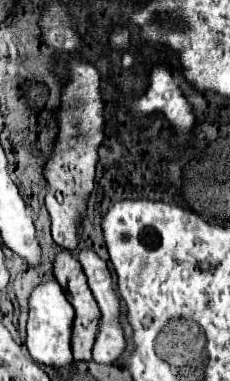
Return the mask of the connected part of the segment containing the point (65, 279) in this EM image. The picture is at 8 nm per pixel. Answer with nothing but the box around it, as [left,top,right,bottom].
[53,249,99,361]

